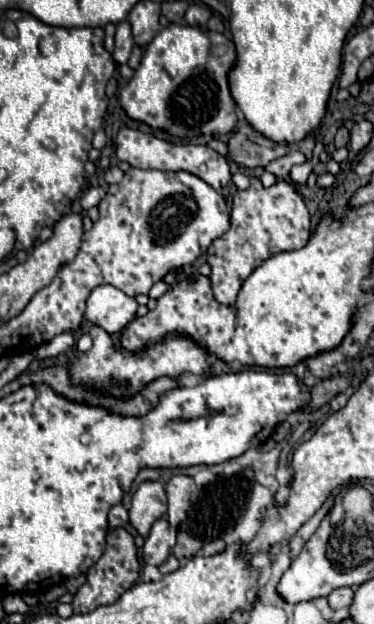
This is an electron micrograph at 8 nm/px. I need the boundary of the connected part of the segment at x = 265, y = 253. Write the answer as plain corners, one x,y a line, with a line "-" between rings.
257,177
249,179
251,185
249,189
237,189
237,193
233,195
233,209
231,209
231,229
221,235
219,239
215,239
209,247
207,253
207,261
211,265
211,283
213,283
213,293
215,299
223,305
233,305
237,299
237,293
243,285
243,281
253,273
253,269
257,269
263,261
267,261
269,257
283,253
283,251
295,251
301,249
309,237
311,237
311,215
309,209
305,205
303,195
297,191
297,187
289,181
277,181
271,187
263,187
261,181

